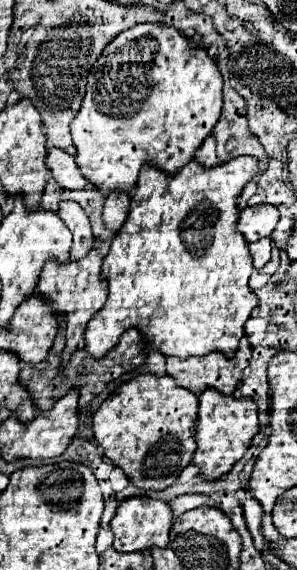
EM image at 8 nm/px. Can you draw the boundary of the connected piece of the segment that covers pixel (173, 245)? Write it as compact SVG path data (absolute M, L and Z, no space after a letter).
M241 155L241 157L235 157L227 163L219 163L215 167L205 167L201 165L199 161L189 161L183 169L179 169L175 175L169 175L165 173L163 169L157 169L155 165L151 163L145 163L141 167L141 173L139 173L139 181L133 189L133 195L131 195L131 207L129 207L129 215L127 215L127 221L123 223L123 227L117 231L117 235L113 237L111 241L111 249L107 253L107 257L103 259L103 277L107 279L109 283L109 295L107 295L107 301L103 305L103 309L99 313L95 313L95 317L87 323L87 329L85 329L85 349L93 355L93 357L103 357L111 347L115 347L115 343L119 341L121 333L127 329L127 327L137 327L147 343L161 351L163 355L175 355L175 357L191 357L191 355L205 355L205 353L211 353L211 351L221 351L225 353L227 357L231 357L239 345L239 339L243 337L243 325L245 321L249 319L253 307L257 305L257 297L255 293L249 289L247 281L249 281L249 275L253 271L253 263L251 263L251 255L249 255L249 249L247 249L247 241L243 239L243 235L237 231L237 221L239 221L239 207L237 207L237 201L241 197L241 191L243 187L257 175L259 171L259 159L251 157L251 155Z

